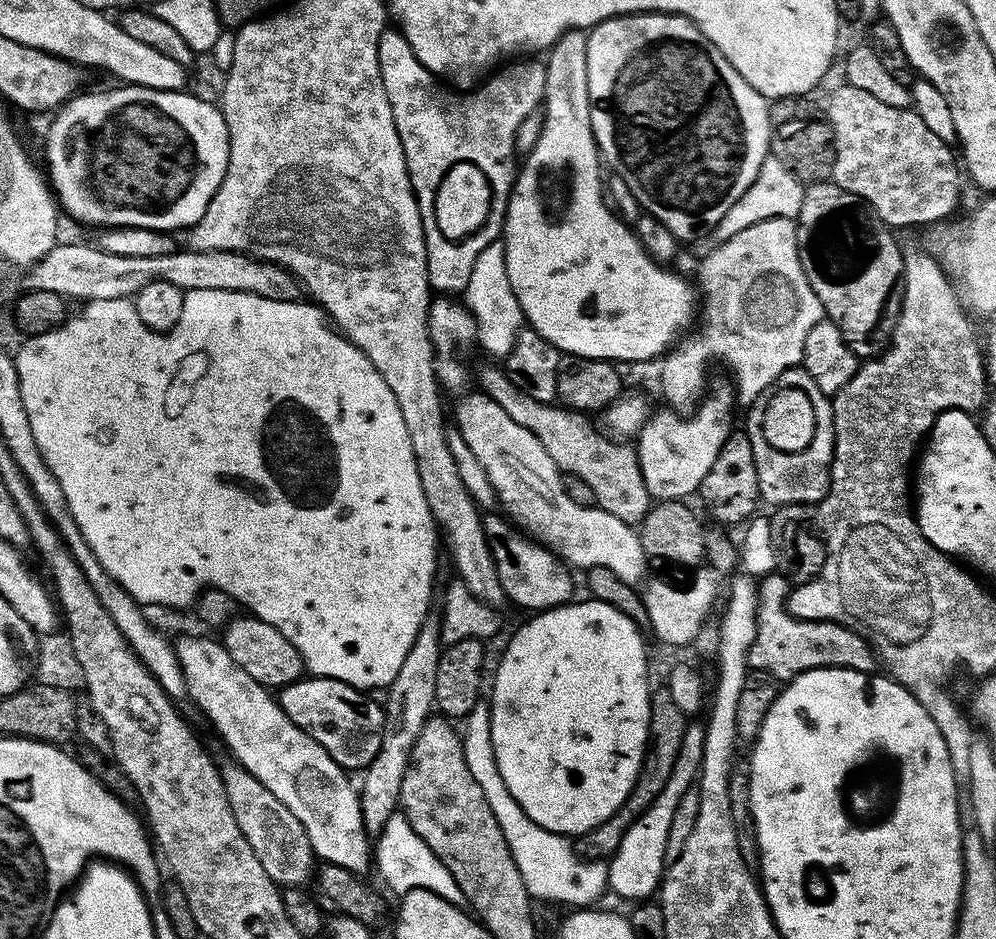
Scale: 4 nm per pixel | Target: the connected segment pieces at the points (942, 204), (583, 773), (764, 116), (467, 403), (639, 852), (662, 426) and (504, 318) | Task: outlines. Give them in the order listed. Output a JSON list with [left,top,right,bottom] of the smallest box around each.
[[826,82,962,230],[492,598,650,838],[586,12,772,242],[454,390,650,586],[607,722,706,902],[634,383,734,501],[462,243,524,358]]

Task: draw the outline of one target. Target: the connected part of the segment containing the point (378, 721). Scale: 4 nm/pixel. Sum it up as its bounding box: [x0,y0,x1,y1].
[279,675,384,770]

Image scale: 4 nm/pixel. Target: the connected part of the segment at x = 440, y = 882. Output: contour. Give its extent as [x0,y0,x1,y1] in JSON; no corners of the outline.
[374,814,464,904]

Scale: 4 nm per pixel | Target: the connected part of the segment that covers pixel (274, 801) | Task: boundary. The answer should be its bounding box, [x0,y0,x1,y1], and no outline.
[220,766,318,889]

